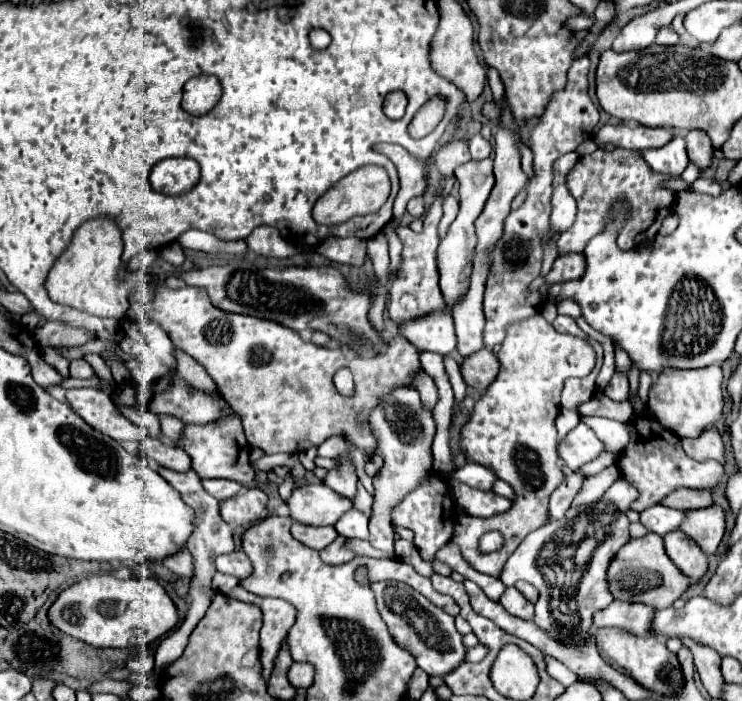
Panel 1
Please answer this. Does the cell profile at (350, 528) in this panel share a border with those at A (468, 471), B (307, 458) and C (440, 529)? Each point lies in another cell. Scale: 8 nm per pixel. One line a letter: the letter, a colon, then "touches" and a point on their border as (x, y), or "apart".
A: apart
B: apart
C: apart

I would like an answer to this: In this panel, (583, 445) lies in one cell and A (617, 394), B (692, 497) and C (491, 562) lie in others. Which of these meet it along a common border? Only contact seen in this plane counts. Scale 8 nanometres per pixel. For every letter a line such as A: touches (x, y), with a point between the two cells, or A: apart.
A: apart
B: apart
C: touches (558, 452)

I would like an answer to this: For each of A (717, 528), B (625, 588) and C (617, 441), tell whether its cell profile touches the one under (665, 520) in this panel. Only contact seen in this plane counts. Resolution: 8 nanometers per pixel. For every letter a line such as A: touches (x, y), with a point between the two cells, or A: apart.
A: touches (683, 521)
B: touches (656, 533)
C: apart

